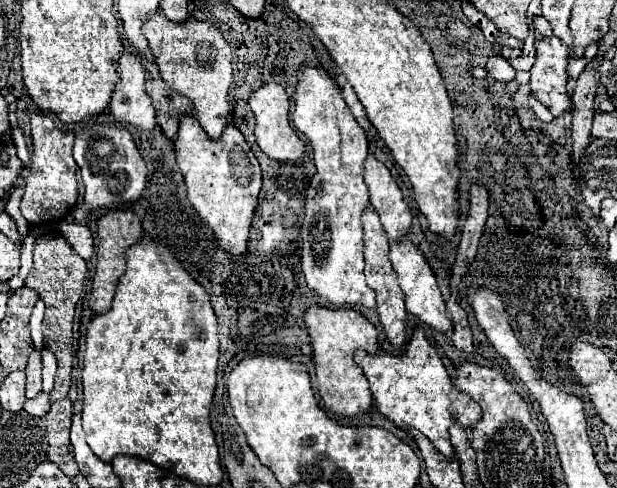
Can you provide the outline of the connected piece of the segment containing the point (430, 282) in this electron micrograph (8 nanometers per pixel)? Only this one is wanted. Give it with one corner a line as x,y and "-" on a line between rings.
409,238
405,242
401,242
401,246
391,246
389,250
389,258
393,262
393,268
397,272
399,278
399,286
405,294
405,306
407,312
411,312
415,318
419,318
421,322
425,322
427,326
435,328
437,332
449,334
453,332
453,320
447,316
447,308
445,308
445,300
441,296
441,290
437,286
437,280
433,276
433,270
429,268
429,264
425,262
425,258
421,256
421,252
409,242

